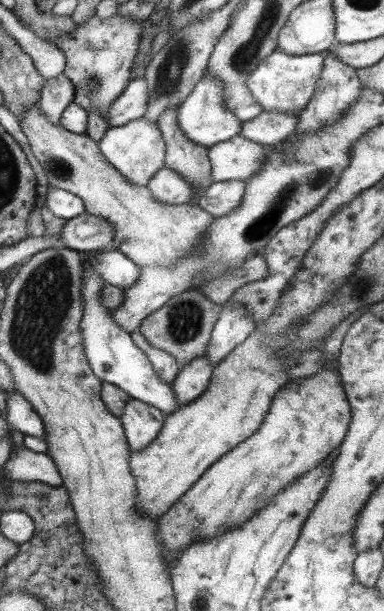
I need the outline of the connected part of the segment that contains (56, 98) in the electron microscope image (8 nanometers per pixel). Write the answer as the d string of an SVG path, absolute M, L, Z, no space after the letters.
M63 74L57 78L43 80L37 107L51 124L59 124L63 110L73 101L73 87Z

